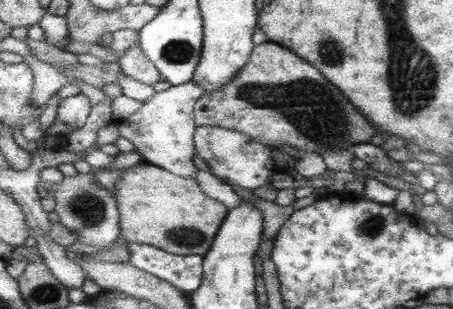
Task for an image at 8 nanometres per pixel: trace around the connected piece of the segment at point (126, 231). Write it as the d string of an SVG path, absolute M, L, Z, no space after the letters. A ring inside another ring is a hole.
M146 162L125 170L117 183L116 200L125 242L148 244L181 256L204 257L230 211L225 204L209 198L194 178L182 178Z

